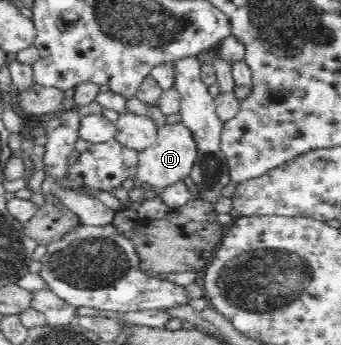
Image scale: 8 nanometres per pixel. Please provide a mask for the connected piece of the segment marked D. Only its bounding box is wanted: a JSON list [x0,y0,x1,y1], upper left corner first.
[135,123,199,190]

